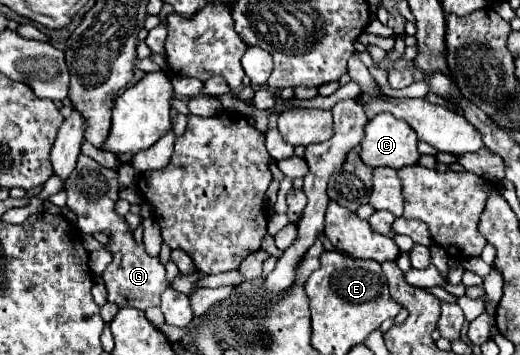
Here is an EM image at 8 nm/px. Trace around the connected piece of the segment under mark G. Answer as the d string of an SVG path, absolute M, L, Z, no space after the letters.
M79 156L75 170L71 172L69 180L65 180L65 194L67 194L67 208L77 216L77 228L83 234L103 232L109 236L107 250L113 254L111 264L103 272L103 282L107 286L107 302L123 306L133 306L137 310L147 310L151 306L159 306L161 294L169 288L165 278L165 266L159 258L153 258L145 252L143 244L137 244L129 224L123 216L115 214L115 202L119 198L119 182L117 172L99 166L89 156Z

